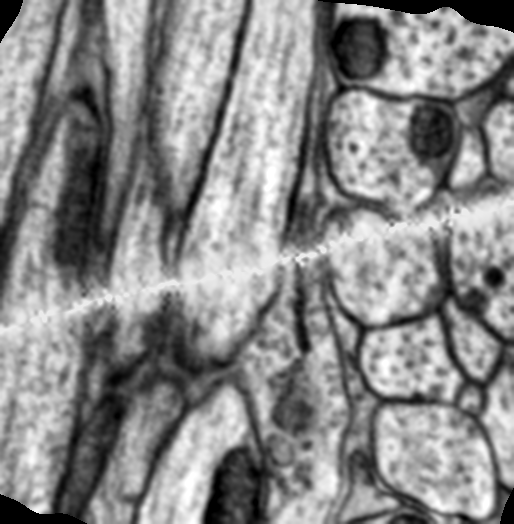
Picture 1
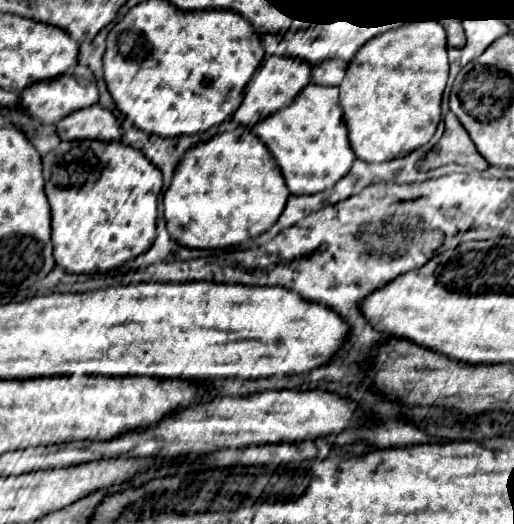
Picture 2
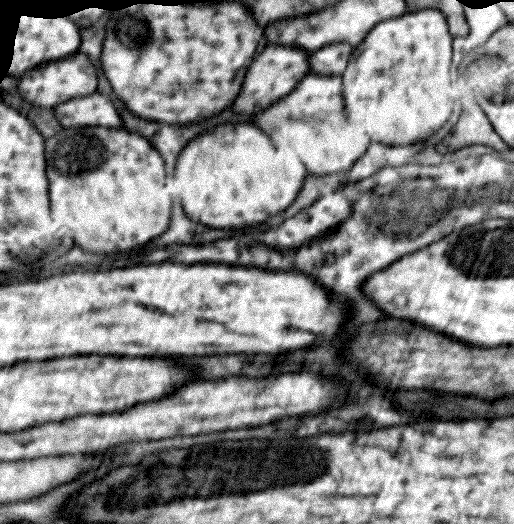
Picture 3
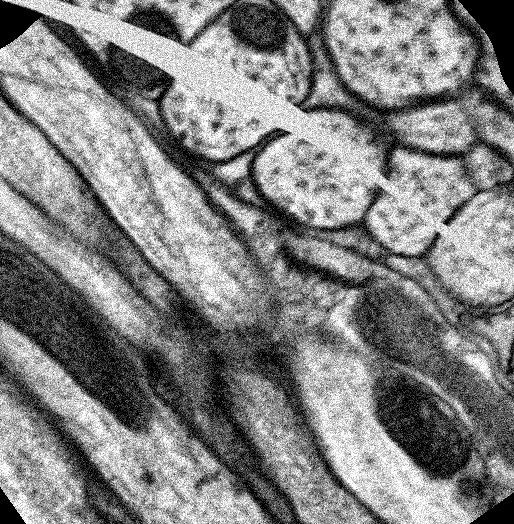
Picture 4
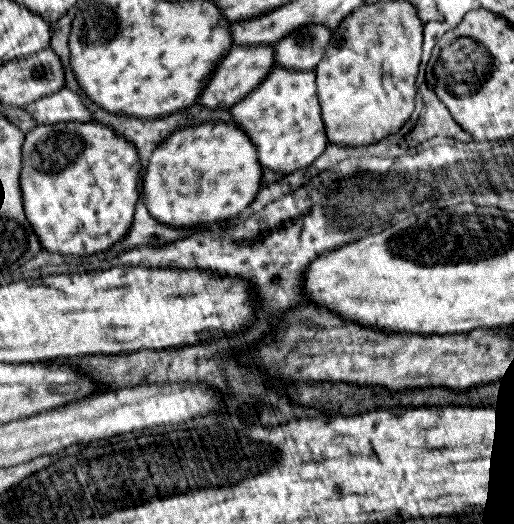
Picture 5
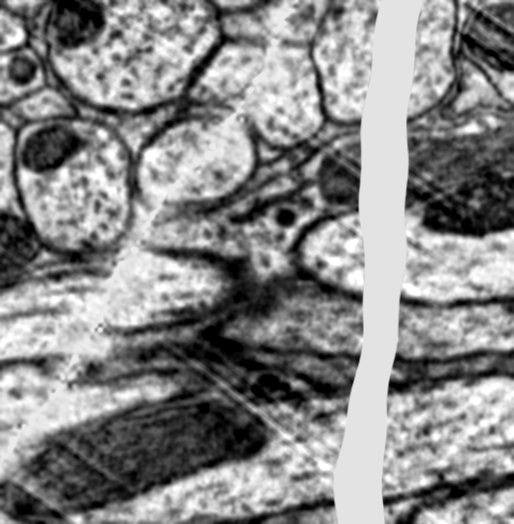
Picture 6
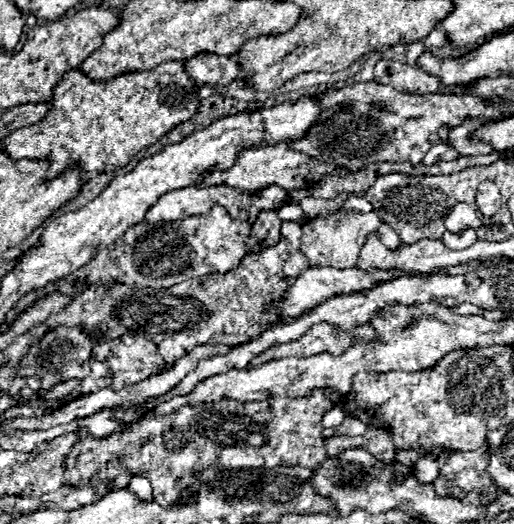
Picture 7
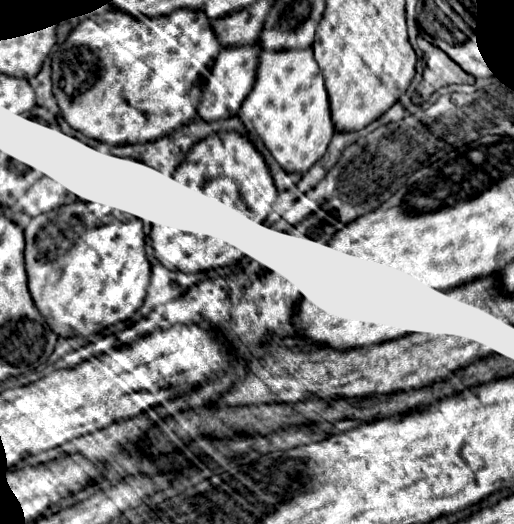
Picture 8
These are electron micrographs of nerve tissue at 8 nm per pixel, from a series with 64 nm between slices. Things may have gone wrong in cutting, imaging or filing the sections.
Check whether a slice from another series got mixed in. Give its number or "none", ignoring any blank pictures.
7

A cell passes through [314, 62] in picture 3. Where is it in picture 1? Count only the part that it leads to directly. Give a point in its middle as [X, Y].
[471, 399]

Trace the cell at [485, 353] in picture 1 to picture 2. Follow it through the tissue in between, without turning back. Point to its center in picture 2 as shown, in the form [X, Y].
[276, 86]

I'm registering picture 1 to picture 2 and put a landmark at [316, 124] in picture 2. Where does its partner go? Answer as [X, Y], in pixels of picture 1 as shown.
[423, 371]

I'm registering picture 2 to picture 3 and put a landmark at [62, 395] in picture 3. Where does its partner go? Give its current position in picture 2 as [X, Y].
[44, 416]

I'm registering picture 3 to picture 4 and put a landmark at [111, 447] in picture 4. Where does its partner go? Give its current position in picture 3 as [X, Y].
[317, 509]

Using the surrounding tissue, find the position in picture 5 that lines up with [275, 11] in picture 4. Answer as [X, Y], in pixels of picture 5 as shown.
[54, 127]

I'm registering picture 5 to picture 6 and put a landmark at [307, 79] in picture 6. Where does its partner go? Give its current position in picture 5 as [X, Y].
[309, 107]

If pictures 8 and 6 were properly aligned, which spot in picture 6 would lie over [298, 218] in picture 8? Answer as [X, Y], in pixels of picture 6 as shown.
[272, 196]

